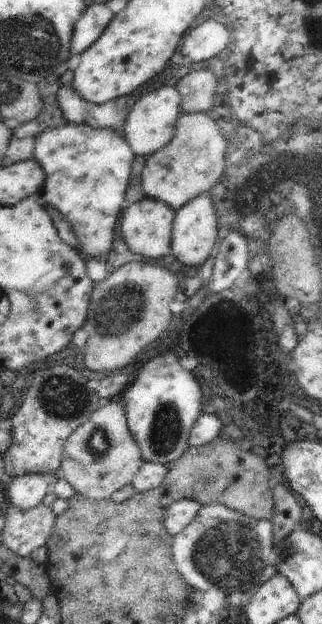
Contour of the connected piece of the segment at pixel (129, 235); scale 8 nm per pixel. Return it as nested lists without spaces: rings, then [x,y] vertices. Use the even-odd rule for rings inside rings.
[[[144,197],[142,200],[126,206],[122,214],[120,233],[130,251],[147,259],[160,259],[170,256],[171,231],[176,212],[164,201]]]

